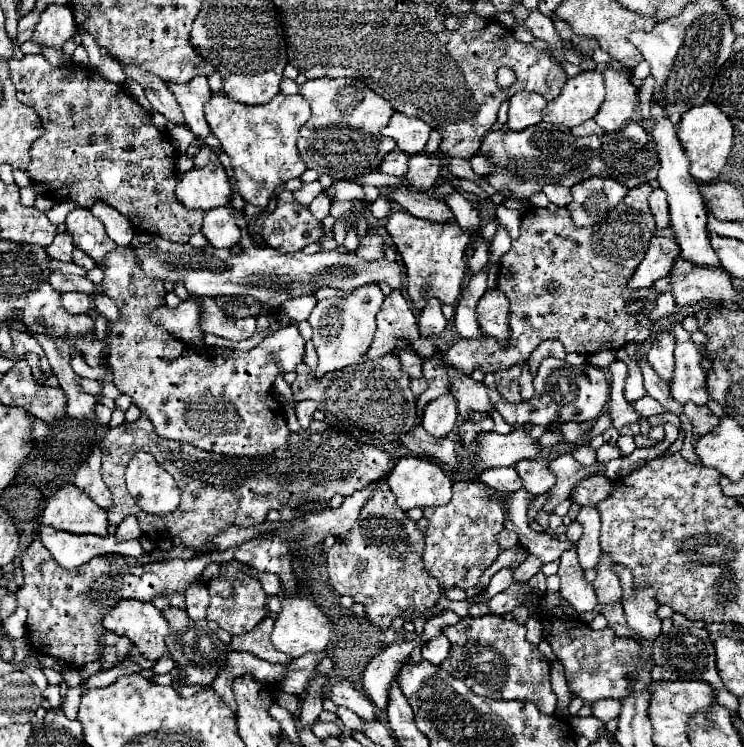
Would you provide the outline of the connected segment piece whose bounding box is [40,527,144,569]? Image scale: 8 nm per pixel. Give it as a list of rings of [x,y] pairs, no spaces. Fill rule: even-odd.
[[[42,527],[40,539],[64,569],[76,569],[98,555],[110,553],[120,553],[128,557],[144,555],[144,549],[140,547],[138,539],[116,541],[116,537],[112,535],[100,539],[98,535],[74,535],[68,531],[58,531],[54,527]]]

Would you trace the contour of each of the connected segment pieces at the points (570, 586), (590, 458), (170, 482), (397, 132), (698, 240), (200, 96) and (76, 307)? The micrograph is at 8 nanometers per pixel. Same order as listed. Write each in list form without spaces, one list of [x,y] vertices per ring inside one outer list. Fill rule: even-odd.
[[[574,547],[562,553],[558,577],[560,577],[562,597],[568,603],[572,603],[578,613],[586,613],[596,607],[596,603],[598,603],[596,593],[594,593],[592,585],[586,583],[586,579],[584,579],[584,569],[578,563],[578,555],[576,555]]]
[[[574,447],[572,455],[582,463],[582,465],[592,465],[596,463],[596,451],[592,447]]]
[[[138,451],[126,467],[126,485],[140,509],[154,515],[174,511],[180,503],[180,489],[176,481],[158,465],[158,461]]]
[[[394,113],[390,123],[382,129],[382,135],[392,137],[398,143],[400,151],[408,155],[416,155],[416,153],[422,153],[430,131],[432,129],[422,119]]]
[[[652,103],[652,117],[654,117],[654,141],[658,145],[658,157],[660,157],[660,171],[658,171],[658,183],[660,189],[668,195],[670,205],[670,217],[672,217],[672,229],[676,233],[676,239],[682,247],[682,257],[694,265],[700,267],[722,267],[716,251],[710,245],[708,231],[706,231],[706,209],[702,205],[702,197],[698,193],[696,181],[690,175],[690,163],[680,147],[676,127],[670,123],[670,119],[664,115],[664,109],[658,103]]]
[[[196,77],[190,83],[170,83],[168,89],[174,93],[178,105],[184,111],[188,129],[192,133],[196,133],[196,137],[208,137],[210,135],[210,127],[204,119],[204,105],[208,103],[208,99],[212,97],[212,91],[208,87],[208,79],[206,77]]]
[[[62,293],[62,307],[70,313],[88,313],[92,305],[92,297],[86,293]]]

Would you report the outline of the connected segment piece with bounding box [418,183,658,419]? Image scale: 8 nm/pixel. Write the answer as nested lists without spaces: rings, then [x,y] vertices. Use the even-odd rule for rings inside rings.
[[[642,183],[628,191],[628,195],[618,203],[616,209],[610,211],[606,219],[600,221],[600,225],[592,227],[576,227],[568,209],[540,209],[540,207],[528,207],[522,217],[522,233],[518,239],[512,241],[510,251],[500,259],[500,271],[498,271],[498,289],[504,291],[510,299],[510,339],[506,343],[500,343],[492,337],[480,337],[480,339],[466,339],[466,343],[452,345],[442,359],[426,359],[424,361],[424,377],[428,379],[428,389],[418,397],[418,419],[420,411],[436,397],[448,393],[448,369],[454,367],[466,375],[470,375],[474,369],[480,369],[484,373],[504,371],[512,367],[518,361],[526,361],[528,355],[546,339],[558,339],[564,349],[582,353],[582,355],[594,355],[596,351],[604,349],[622,349],[628,343],[644,343],[650,339],[652,331],[656,329],[656,323],[648,319],[650,311],[642,311],[640,315],[628,315],[626,313],[626,301],[632,297],[646,297],[650,303],[656,301],[654,289],[650,291],[632,291],[628,287],[628,279],[632,277],[632,271],[640,265],[644,259],[644,253],[648,249],[650,239],[654,237],[654,215],[648,207],[648,195],[652,187],[648,183]],[[554,285],[554,291],[548,291],[548,287]]]

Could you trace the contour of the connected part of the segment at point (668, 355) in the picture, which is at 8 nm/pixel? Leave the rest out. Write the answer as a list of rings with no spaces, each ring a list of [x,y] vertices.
[[[660,331],[652,339],[650,351],[646,355],[646,359],[652,365],[652,369],[656,371],[656,375],[660,379],[664,379],[666,383],[672,383],[672,377],[674,377],[674,355],[672,355],[674,345],[676,345],[676,341],[672,339],[672,333]]]

